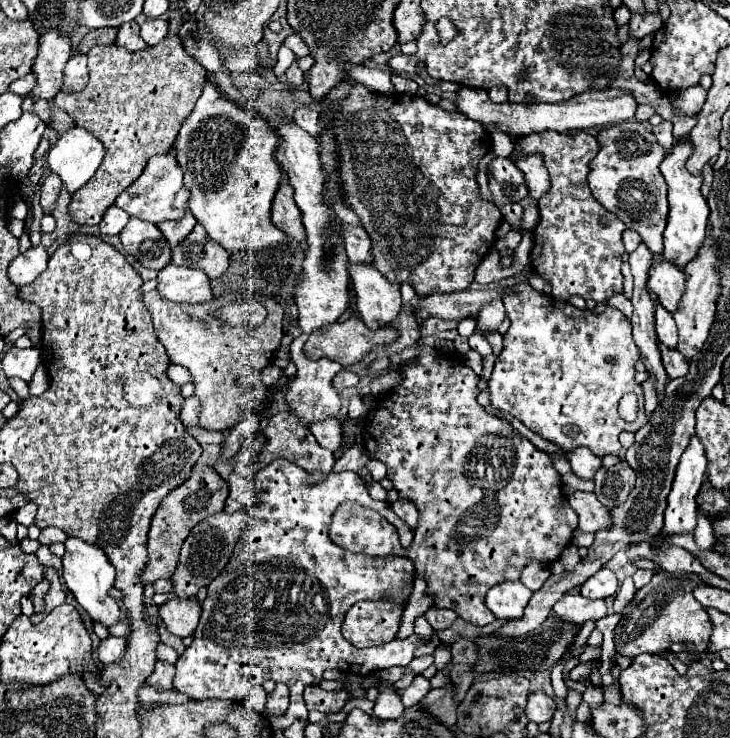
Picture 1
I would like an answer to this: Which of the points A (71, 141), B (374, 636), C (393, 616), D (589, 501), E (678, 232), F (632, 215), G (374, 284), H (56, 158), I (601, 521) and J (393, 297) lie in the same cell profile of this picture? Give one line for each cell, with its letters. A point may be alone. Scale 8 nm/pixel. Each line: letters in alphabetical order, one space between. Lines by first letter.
A H
B C
D I
E
F
G J

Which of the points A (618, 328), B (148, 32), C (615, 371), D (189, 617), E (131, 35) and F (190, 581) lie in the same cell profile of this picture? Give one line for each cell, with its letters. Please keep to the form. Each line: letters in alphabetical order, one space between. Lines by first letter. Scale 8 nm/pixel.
A C
B
D
E
F

